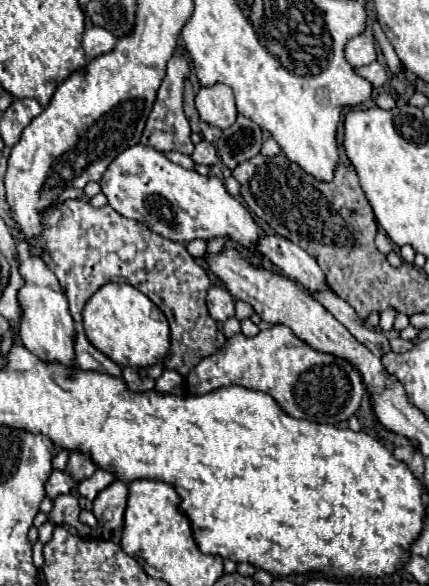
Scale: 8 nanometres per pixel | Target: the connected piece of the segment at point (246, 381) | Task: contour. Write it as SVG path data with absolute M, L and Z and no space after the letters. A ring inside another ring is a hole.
M274 325L256 337L242 333L230 337L216 355L202 359L186 375L186 383L190 383L190 395L206 395L230 385L264 391L270 393L290 417L314 423L348 421L360 407L364 395L362 379L348 361L314 351L284 325ZM288 381L290 387L286 385Z

